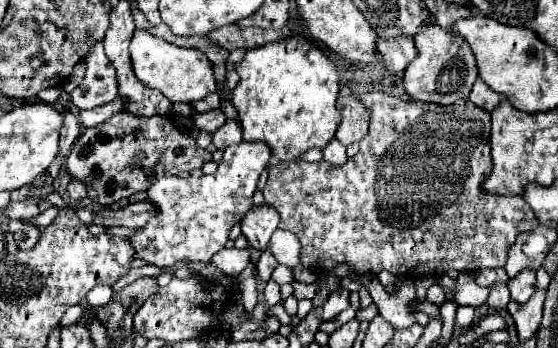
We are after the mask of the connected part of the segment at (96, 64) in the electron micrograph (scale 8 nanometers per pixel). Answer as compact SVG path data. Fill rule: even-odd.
M96 43L84 61L86 61L86 77L70 93L72 103L78 109L94 109L116 99L118 97L116 71L104 53L104 45Z

